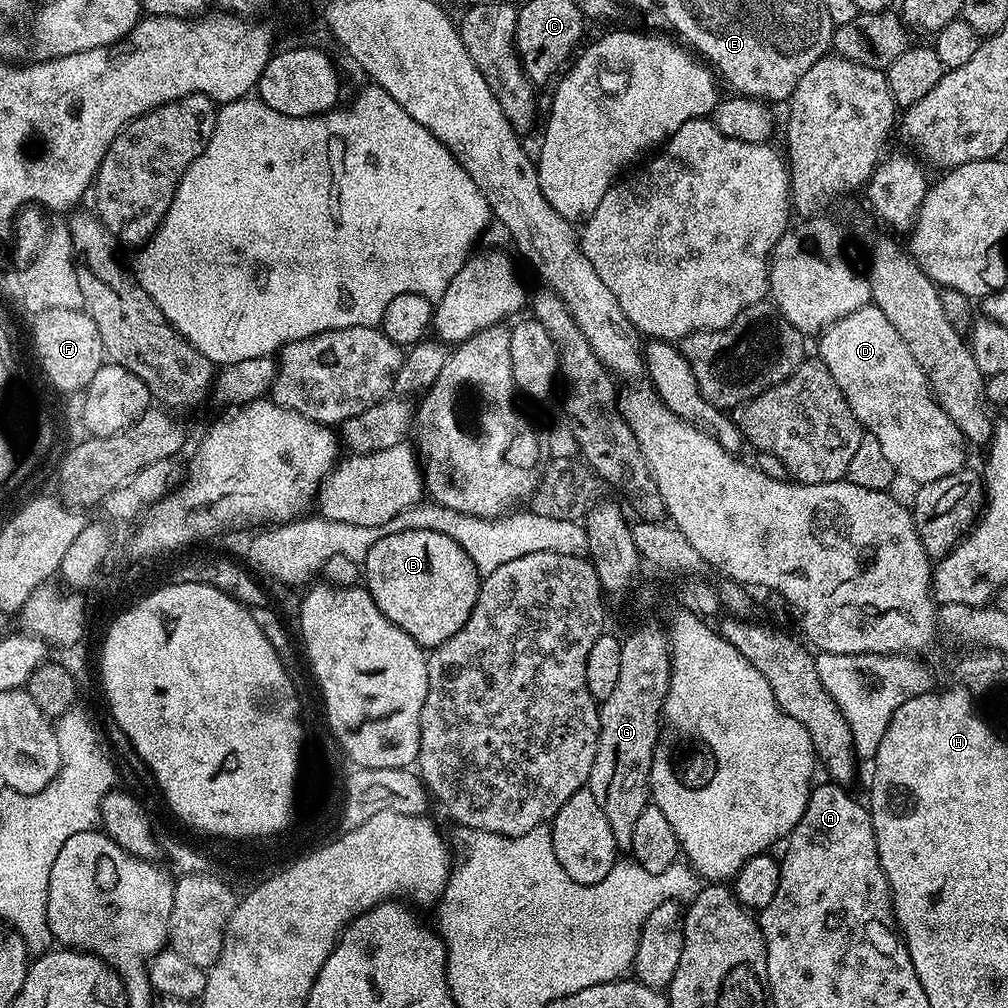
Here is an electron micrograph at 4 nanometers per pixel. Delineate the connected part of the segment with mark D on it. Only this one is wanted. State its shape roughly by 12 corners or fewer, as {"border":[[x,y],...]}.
{"border":[[875,306],[818,358],[897,477],[961,471],[964,435]]}

